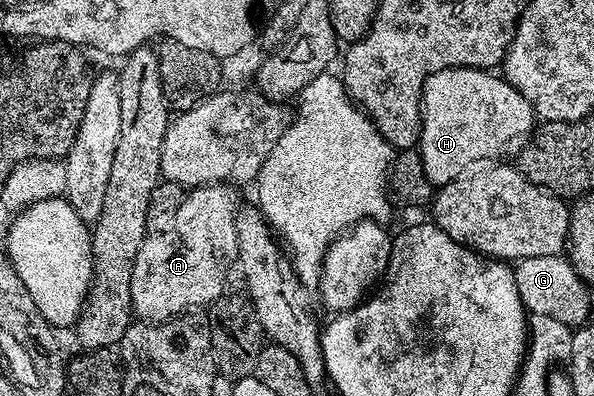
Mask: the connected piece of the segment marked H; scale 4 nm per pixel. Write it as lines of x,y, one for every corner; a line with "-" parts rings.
446,68
430,76
423,87
421,130
417,145
419,157
431,185
450,184
460,179
470,169
467,168
470,164
487,160
490,156
499,156
510,144
518,145
526,141
536,127
534,108
502,75
486,68

